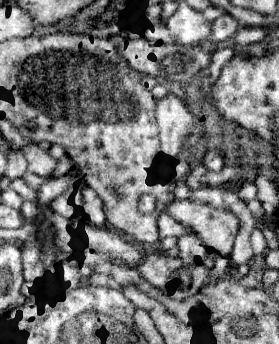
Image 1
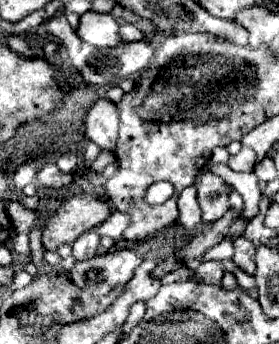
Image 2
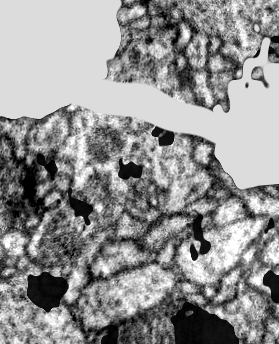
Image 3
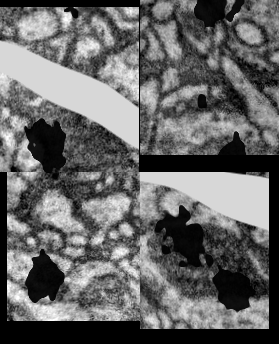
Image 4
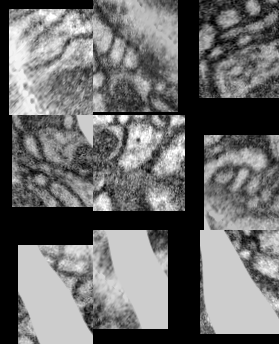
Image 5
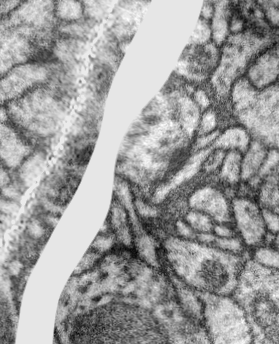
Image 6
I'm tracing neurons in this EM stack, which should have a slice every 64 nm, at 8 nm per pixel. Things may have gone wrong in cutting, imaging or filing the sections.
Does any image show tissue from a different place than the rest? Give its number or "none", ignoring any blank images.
3

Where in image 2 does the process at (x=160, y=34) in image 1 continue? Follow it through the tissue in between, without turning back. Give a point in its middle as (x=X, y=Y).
(x=128, y=33)

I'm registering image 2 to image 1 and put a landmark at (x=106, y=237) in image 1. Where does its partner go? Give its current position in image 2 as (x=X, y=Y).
(x=172, y=237)

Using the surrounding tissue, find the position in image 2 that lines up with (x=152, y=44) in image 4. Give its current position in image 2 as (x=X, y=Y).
(x=259, y=220)

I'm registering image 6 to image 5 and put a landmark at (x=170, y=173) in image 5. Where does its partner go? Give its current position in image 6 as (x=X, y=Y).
(x=270, y=82)

